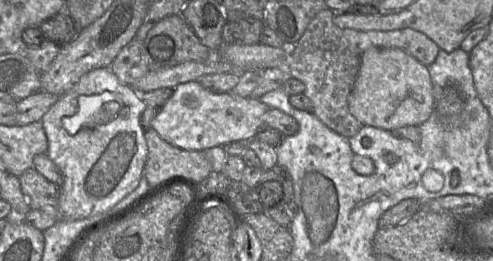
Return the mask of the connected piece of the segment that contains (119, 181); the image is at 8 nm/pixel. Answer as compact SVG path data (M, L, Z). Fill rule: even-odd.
M110 67L85 73L40 121L48 140L46 154L63 176L56 211L30 209L18 218L45 231L58 220L79 220L106 212L136 189L148 156L141 125L145 108L140 94L121 83Z

